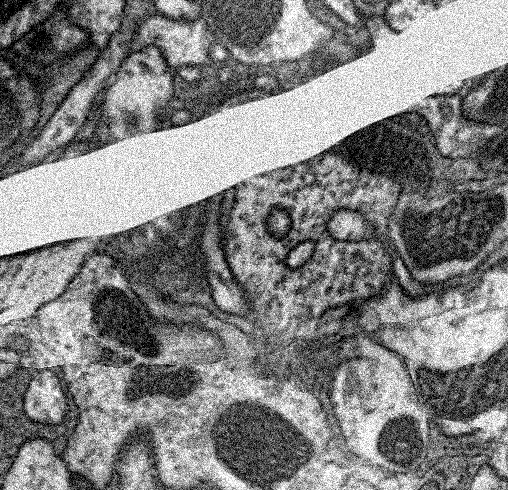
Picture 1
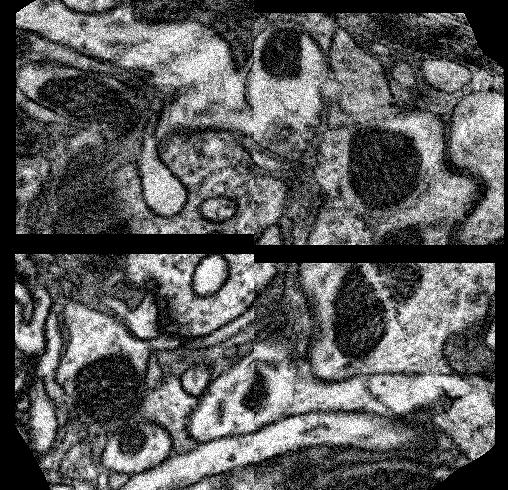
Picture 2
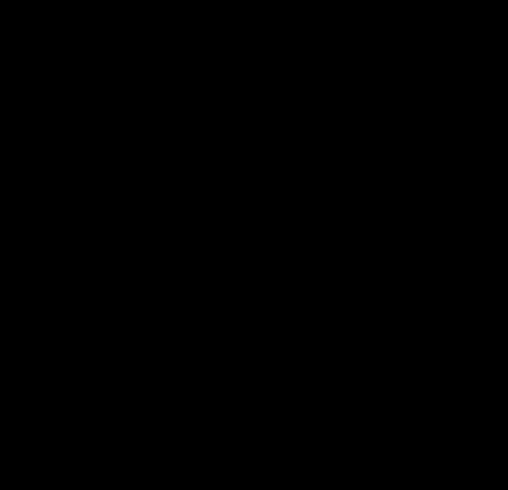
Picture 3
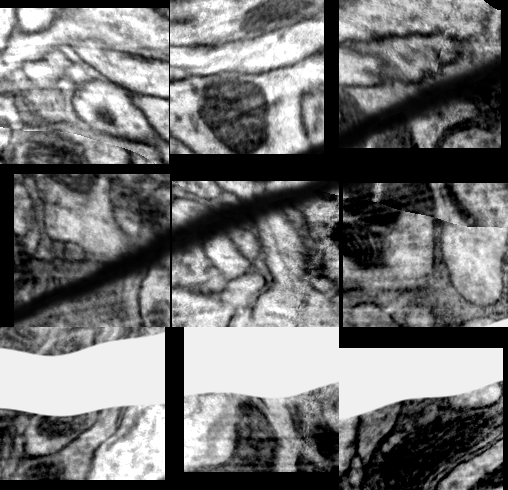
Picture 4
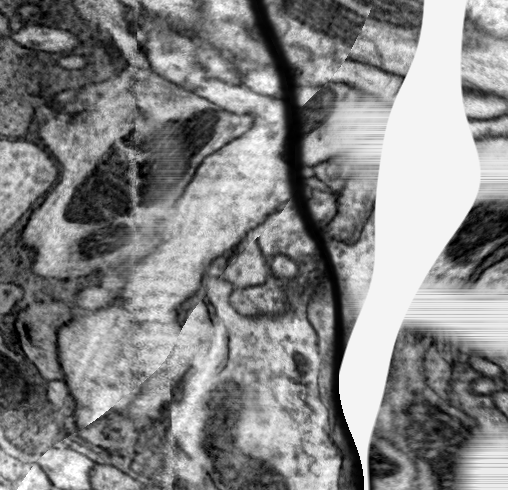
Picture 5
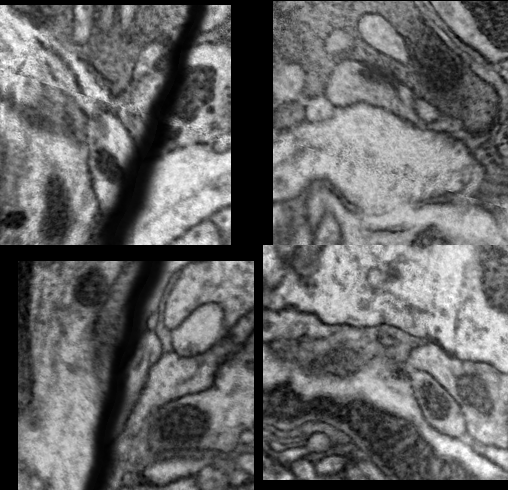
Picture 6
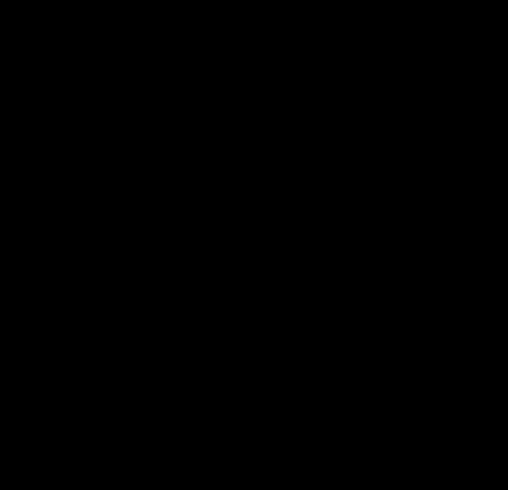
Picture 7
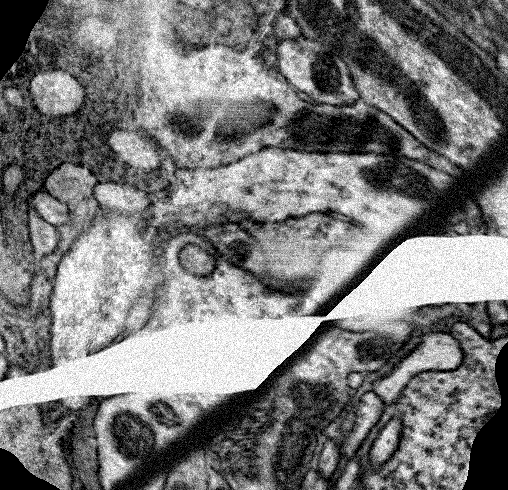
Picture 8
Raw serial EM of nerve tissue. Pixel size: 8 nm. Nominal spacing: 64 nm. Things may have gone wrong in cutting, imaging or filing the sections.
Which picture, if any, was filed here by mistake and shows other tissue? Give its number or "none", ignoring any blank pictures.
none

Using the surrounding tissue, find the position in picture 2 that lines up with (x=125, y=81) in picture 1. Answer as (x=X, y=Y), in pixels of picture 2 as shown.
(x=244, y=422)

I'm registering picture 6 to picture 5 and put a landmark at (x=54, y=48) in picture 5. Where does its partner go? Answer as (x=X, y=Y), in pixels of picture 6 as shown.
(x=112, y=26)

